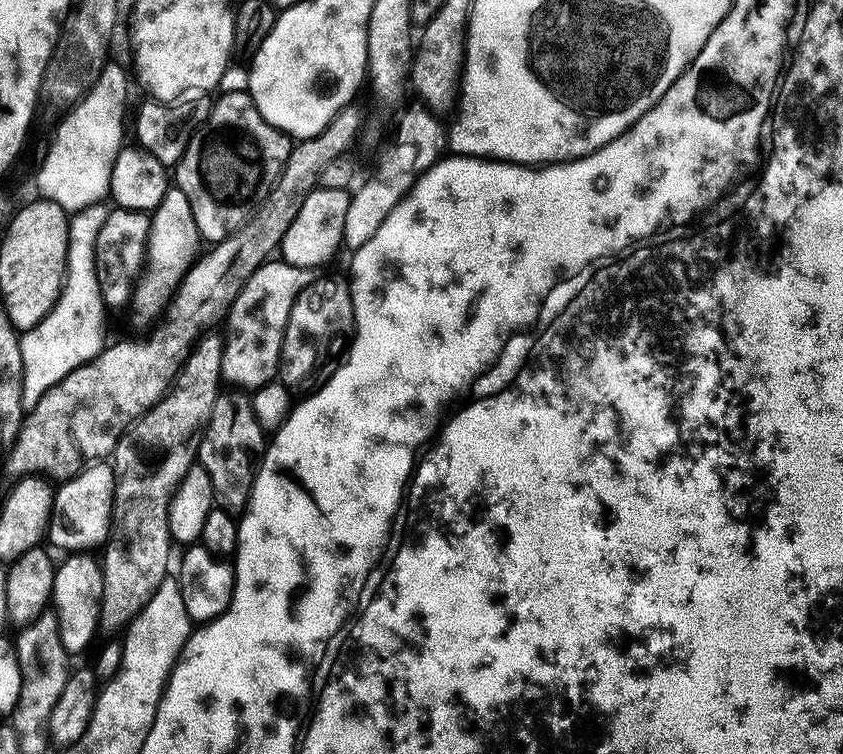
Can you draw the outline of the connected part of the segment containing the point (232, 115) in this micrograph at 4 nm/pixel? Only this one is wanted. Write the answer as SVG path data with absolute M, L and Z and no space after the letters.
M247 91L228 92L217 98L216 105L208 112L208 121L189 135L186 150L174 165L175 187L186 194L186 202L190 202L190 210L194 210L194 222L205 241L224 240L248 223L252 213L264 203L268 191L275 186L292 146L289 137L262 118Z

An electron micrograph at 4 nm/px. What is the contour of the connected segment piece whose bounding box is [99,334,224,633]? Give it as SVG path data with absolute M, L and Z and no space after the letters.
M205 334L197 340L195 348L188 353L186 362L181 366L168 391L164 393L164 397L149 412L143 412L116 444L114 453L116 489L112 495L112 527L108 530L108 539L102 548L104 585L99 627L103 631L105 628L108 632L119 633L127 629L128 623L142 610L142 606L146 606L146 602L150 602L154 590L158 590L158 586L162 586L162 582L169 575L168 547L173 547L174 541L168 535L168 507L176 487L197 463L200 439L204 436L204 428L210 422L214 402L222 392L220 371L224 338L220 334L212 335L216 334Z

